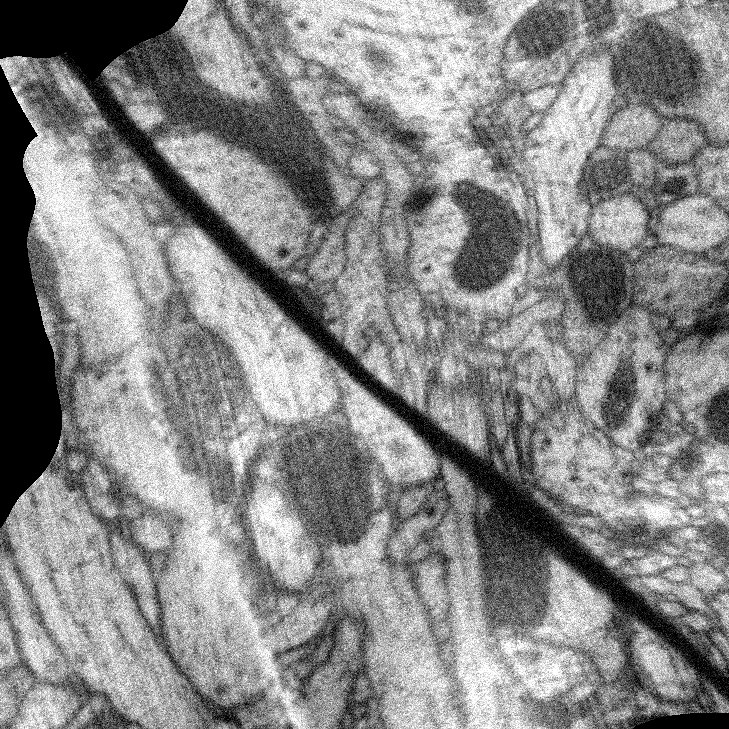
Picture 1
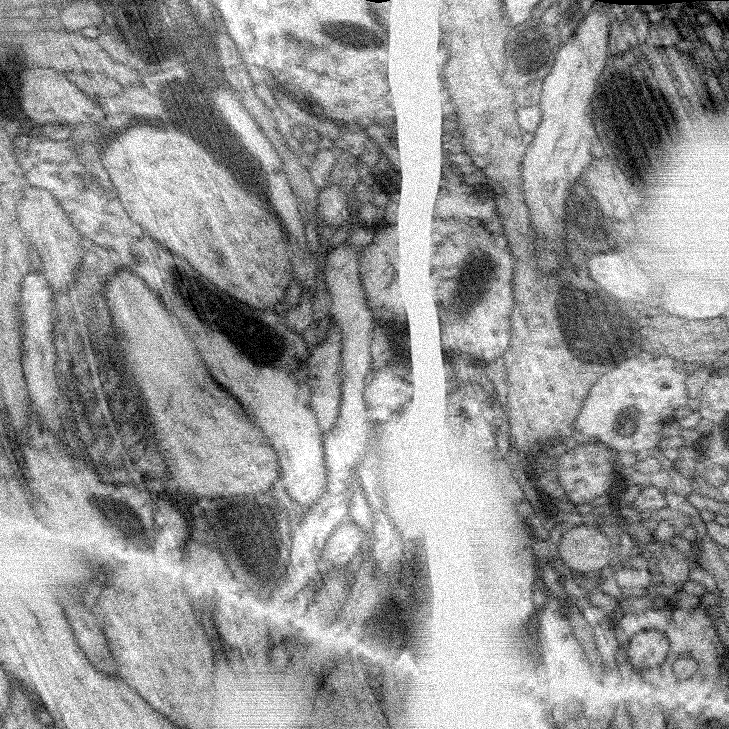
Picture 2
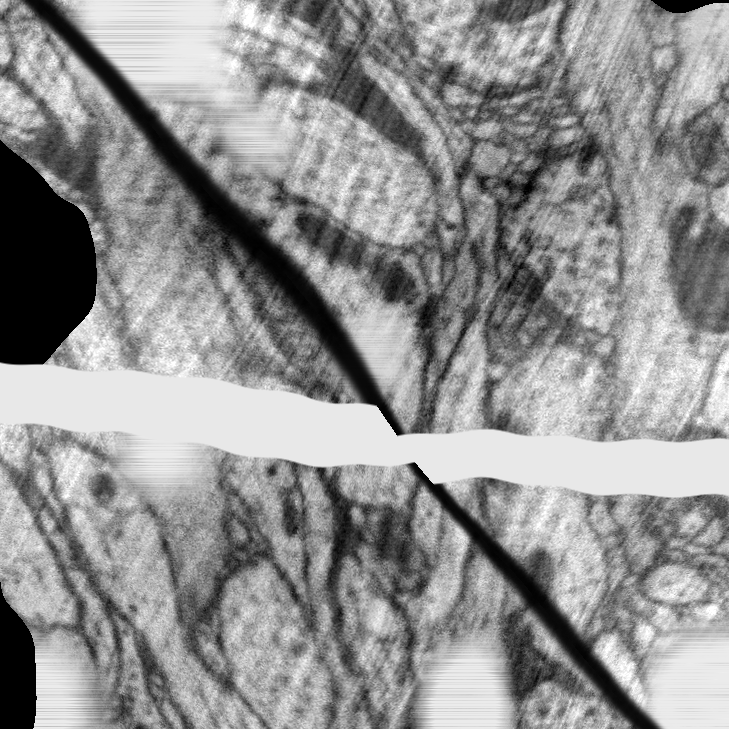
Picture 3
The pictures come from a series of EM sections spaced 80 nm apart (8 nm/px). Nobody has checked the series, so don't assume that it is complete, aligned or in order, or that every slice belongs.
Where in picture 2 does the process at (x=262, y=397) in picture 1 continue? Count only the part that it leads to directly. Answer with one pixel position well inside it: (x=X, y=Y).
(x=213, y=448)

